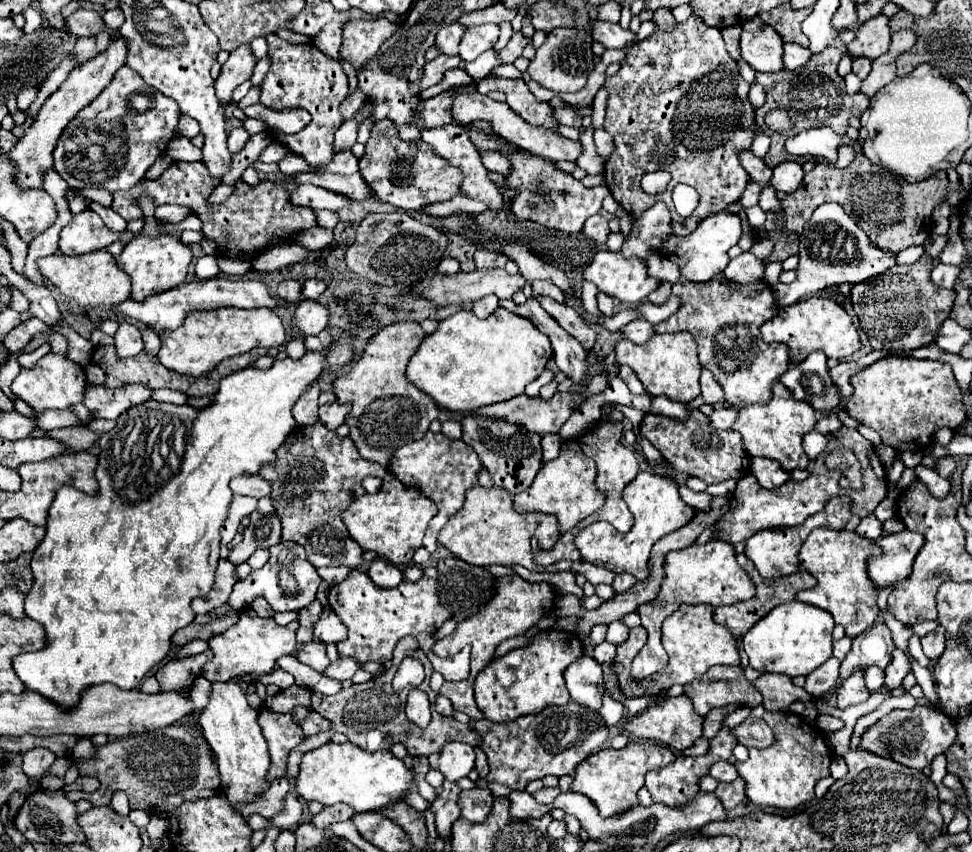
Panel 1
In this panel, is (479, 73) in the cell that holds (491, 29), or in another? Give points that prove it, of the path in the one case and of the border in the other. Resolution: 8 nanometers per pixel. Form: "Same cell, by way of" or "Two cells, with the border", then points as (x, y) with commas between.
Two cells, with the border (467, 63), (473, 62), (483, 52), (494, 48)

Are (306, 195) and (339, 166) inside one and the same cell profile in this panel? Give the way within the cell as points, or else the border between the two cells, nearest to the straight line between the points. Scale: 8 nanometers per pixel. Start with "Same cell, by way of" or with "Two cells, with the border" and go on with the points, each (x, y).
Two cells, with the border (300, 185), (310, 184), (320, 186), (322, 189), (332, 190), (334, 193), (344, 194), (351, 200)

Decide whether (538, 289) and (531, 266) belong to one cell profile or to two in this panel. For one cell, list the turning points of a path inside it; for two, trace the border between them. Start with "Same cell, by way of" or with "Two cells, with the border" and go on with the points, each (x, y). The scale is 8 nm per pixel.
Two cells, with the border (532, 283), (535, 280), (550, 280), (551, 282), (554, 282), (559, 288), (561, 288), (561, 290), (563, 290), (564, 293), (567, 294)

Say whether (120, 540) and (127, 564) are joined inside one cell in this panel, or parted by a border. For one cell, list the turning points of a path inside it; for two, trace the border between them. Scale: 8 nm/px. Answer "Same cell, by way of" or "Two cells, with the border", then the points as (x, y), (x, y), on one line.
Same cell, by way of (122, 552)

